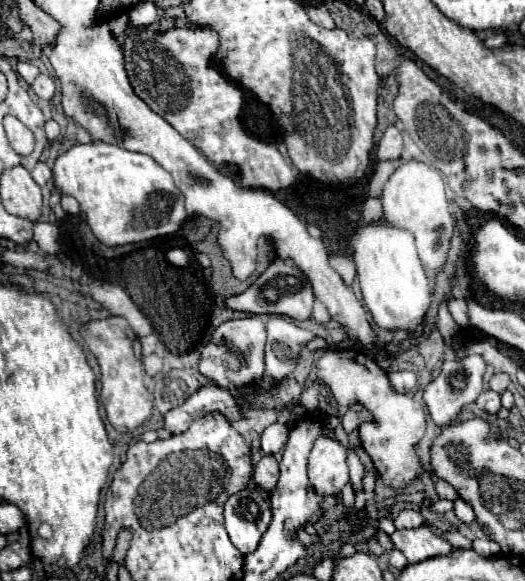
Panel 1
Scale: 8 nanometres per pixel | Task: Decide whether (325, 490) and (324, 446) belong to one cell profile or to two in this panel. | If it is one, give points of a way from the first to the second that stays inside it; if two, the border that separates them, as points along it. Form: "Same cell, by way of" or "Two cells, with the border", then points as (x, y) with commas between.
Same cell, by way of (328, 469)

